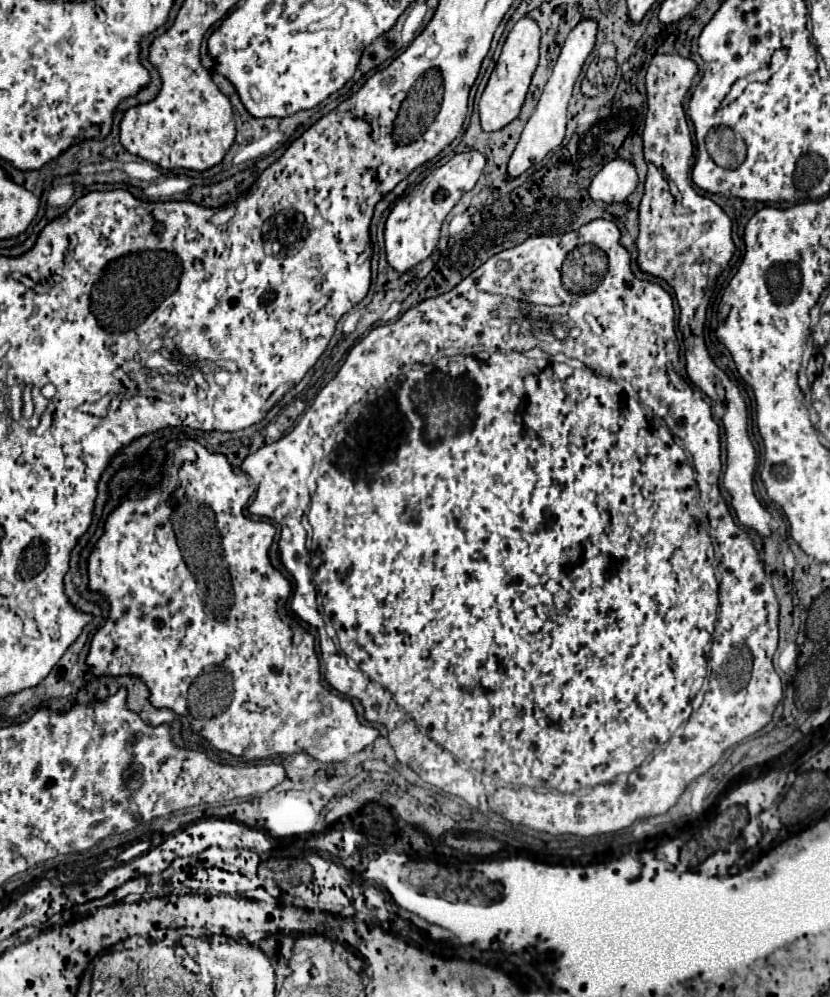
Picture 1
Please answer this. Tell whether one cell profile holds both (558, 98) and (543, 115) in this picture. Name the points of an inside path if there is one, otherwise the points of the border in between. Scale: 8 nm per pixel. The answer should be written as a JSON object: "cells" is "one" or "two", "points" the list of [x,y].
{"cells":"one","points":[[553,108]]}

